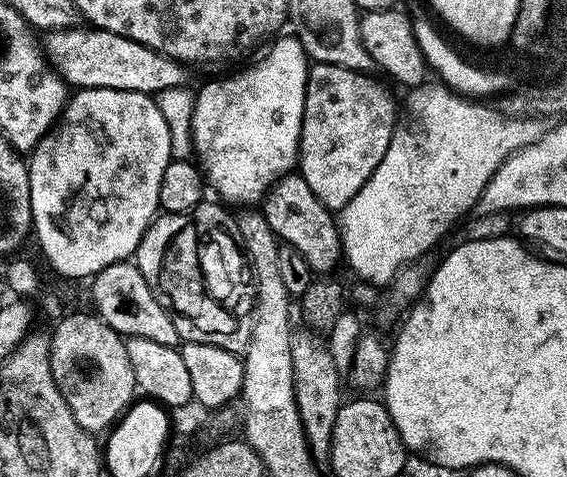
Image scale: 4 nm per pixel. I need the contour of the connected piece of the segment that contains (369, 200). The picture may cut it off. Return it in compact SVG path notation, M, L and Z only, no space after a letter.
M423 81L417 83L416 86L409 88L406 94L406 120L399 122L394 128L394 136L388 141L388 149L384 153L384 157L380 157L380 165L376 165L376 169L368 177L368 181L364 181L364 185L356 193L356 197L352 197L352 201L348 201L348 205L344 205L340 214L337 216L336 222L342 237L342 249L344 252L345 266L350 266L356 274L359 275L363 284L370 284L375 289L382 289L394 280L394 274L402 270L408 263L419 260L424 251L428 250L437 239L442 239L446 235L446 230L453 225L457 219L465 220L467 216L475 210L480 193L484 189L484 185L488 185L488 181L496 173L496 169L500 169L500 165L508 158L513 151L518 151L522 147L532 145L541 137L544 130L543 120L538 117L507 117L501 115L498 111L493 111L490 107L485 107L486 103L475 101L473 98L461 94L455 94L449 89L445 83L441 81Z

